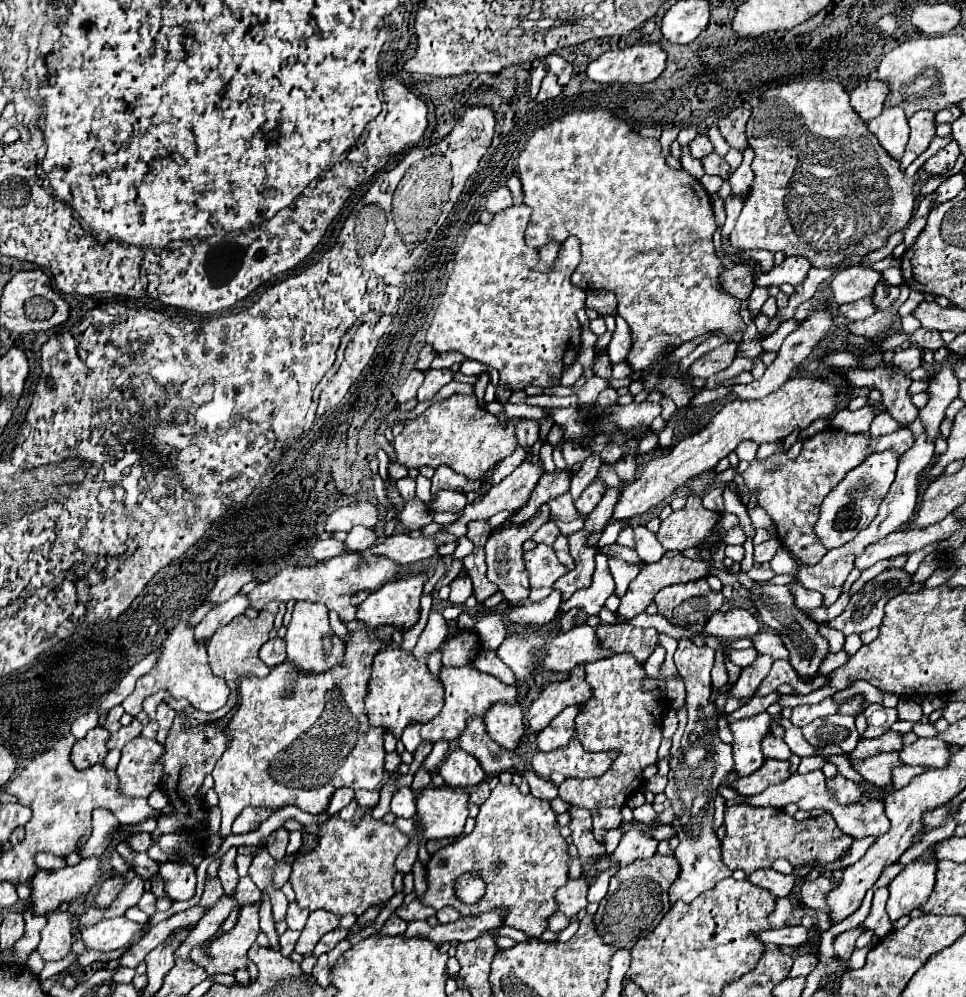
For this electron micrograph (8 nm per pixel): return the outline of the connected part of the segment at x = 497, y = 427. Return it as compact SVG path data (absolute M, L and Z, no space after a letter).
M456 394L444 402L432 404L418 418L406 420L402 434L394 440L396 458L406 468L438 468L440 464L446 464L454 472L464 474L470 480L478 480L484 478L492 464L514 452L514 422L516 420L508 420L508 426L502 426L498 418L478 406L474 394Z

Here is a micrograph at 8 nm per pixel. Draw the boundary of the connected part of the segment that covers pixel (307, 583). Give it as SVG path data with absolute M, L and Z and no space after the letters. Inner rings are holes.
M354 553L339 555L332 560L318 562L314 566L300 566L296 562L290 562L274 578L262 582L260 586L256 586L250 592L250 606L256 610L262 610L264 604L268 604L272 600L278 600L282 604L286 604L290 600L322 602L328 606L328 610L336 610L340 614L342 622L350 622L356 618L356 608L350 606L350 598L354 596L354 592L360 592L360 590L374 592L380 586L384 586L384 582L396 580L398 570L400 570L400 566L396 562L392 562L390 558L384 558L384 556L362 558L359 554ZM356 564L360 564L360 568L356 568Z

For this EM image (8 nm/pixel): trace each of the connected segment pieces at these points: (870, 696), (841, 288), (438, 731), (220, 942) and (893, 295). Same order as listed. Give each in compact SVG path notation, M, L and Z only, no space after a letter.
M858 680L850 688L837 692L833 695L833 700L840 701L859 693L867 697L867 700L871 704L882 703L882 694L880 691L876 687L872 686L869 682L864 680Z
M850 266L846 270L840 270L832 278L830 288L834 292L836 302L844 304L844 302L852 302L852 300L858 300L864 296L872 296L880 278L882 278L882 274L872 268Z
M460 666L460 668L444 668L440 670L440 682L444 684L444 708L440 710L440 714L426 722L426 724L408 724L402 732L402 742L406 746L408 752L414 752L424 740L456 740L458 734L464 730L466 726L466 718L478 714L484 716L488 706L492 706L494 702L516 702L516 686L508 686L504 682L500 682L498 678L484 674L472 666Z
M246 904L240 910L234 930L222 934L208 946L208 956L202 946L192 950L192 960L208 974L232 974L238 968L246 968L248 948L260 934L258 926L260 904Z
M880 282L878 288L876 288L876 294L874 294L874 304L880 310L886 310L898 300L898 296L900 296L898 288L888 288L888 286L882 286L882 282Z

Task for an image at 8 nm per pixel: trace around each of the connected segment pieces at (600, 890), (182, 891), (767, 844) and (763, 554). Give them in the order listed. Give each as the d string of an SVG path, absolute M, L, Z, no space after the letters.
M614 864L614 866L610 866L608 870L604 870L602 874L596 876L596 880L594 880L594 884L590 886L590 892L588 892L588 902L600 902L600 900L608 894L610 878L612 878L618 870L620 870L620 866Z
M166 862L160 866L164 890L172 900L190 900L196 892L196 870L186 862Z
M726 806L726 836L722 840L722 862L728 868L740 868L746 874L752 874L758 868L770 868L772 862L778 858L786 858L796 868L802 868L806 864L826 866L828 862L838 860L842 852L848 850L852 844L850 836L832 830L832 826L836 826L836 822L830 812L798 822L780 808Z
M770 539L756 546L756 551L754 552L754 562L763 564L769 562L776 554L781 543L778 539Z

